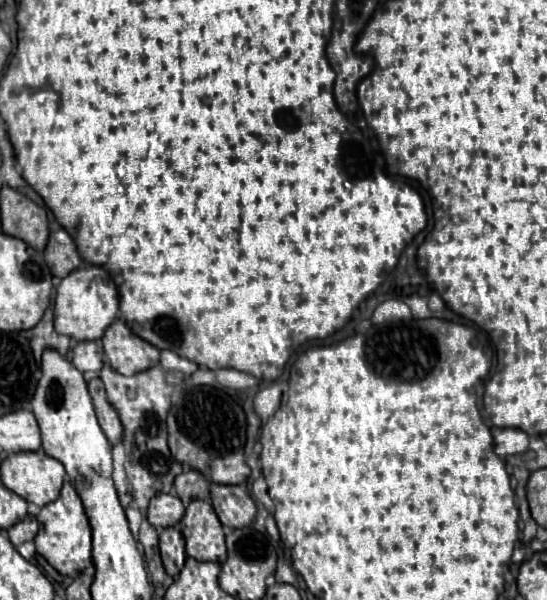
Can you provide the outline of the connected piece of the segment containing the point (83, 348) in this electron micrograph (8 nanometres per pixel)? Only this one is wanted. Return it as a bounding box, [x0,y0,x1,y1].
[73,342,103,372]

